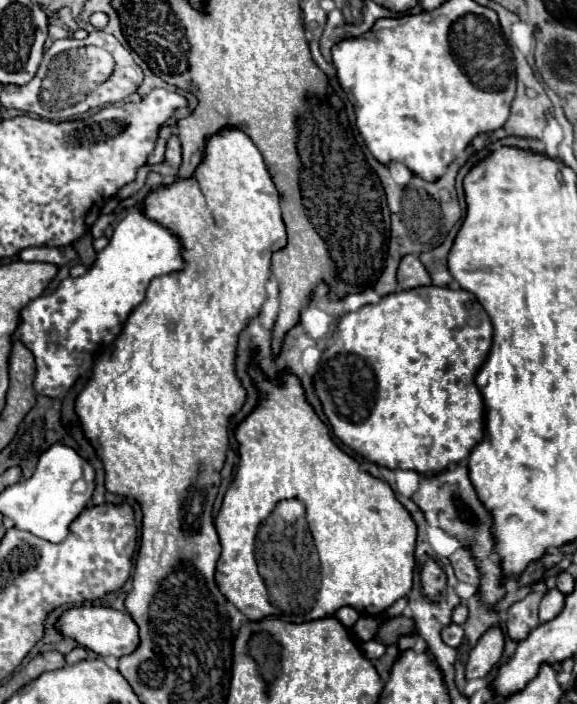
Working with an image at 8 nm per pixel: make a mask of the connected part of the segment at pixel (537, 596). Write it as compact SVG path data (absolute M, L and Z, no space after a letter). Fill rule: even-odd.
M538 582L534 584L534 588L530 590L530 594L520 600L514 602L508 610L508 618L506 618L506 626L508 626L508 638L514 642L520 642L524 638L528 638L528 634L540 624L538 620L538 604L542 600L542 596L546 594L546 584Z

